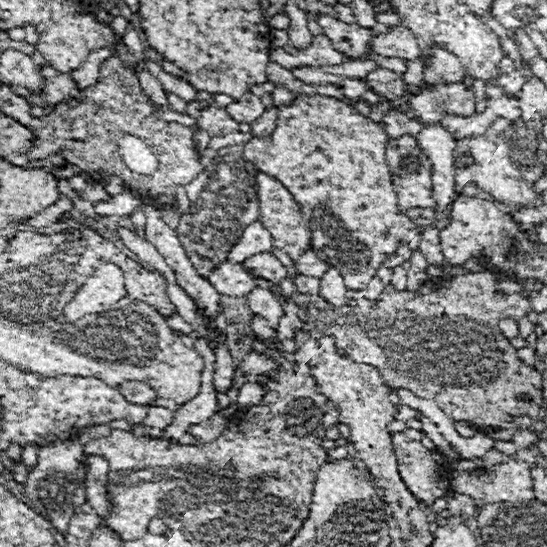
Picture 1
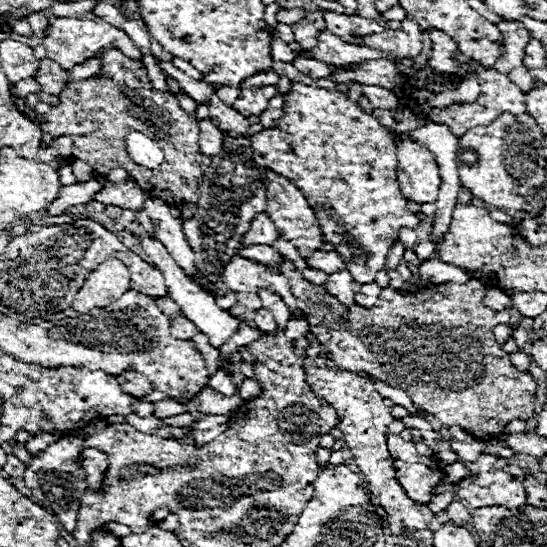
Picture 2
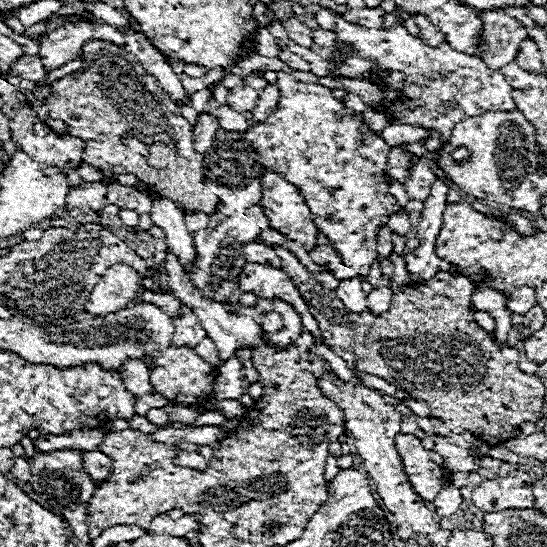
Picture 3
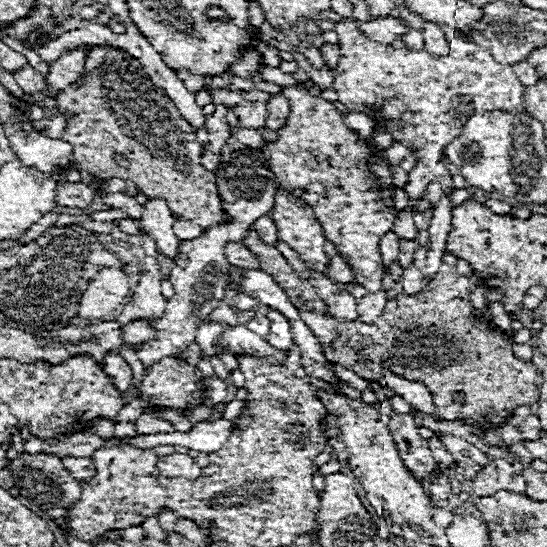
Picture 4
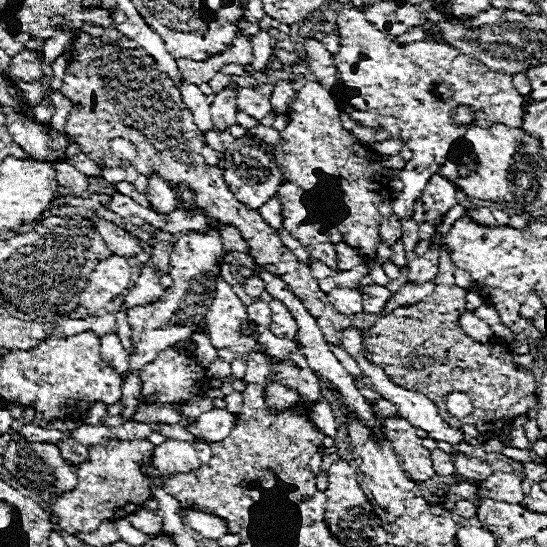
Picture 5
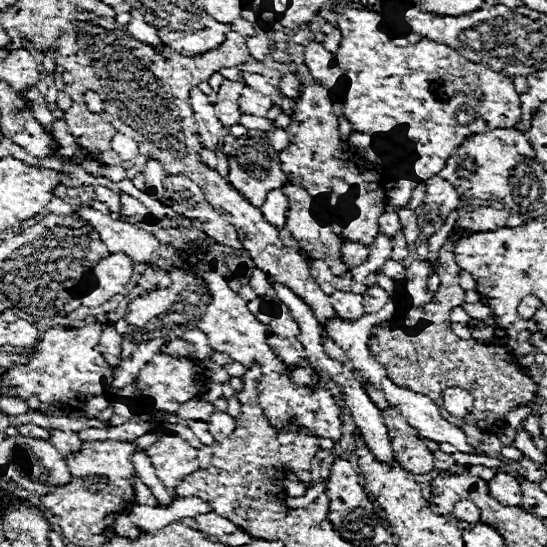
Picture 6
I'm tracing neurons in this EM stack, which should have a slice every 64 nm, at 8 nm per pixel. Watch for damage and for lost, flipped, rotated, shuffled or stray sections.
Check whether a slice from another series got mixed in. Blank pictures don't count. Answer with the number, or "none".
none

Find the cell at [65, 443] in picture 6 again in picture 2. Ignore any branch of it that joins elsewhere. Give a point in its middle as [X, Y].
[95, 463]

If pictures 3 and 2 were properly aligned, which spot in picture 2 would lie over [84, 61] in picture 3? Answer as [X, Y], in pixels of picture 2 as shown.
[93, 66]

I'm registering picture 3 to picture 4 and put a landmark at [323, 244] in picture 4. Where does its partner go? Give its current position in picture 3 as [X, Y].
[316, 229]

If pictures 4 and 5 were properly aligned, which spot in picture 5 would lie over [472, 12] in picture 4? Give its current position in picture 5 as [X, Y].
[470, 22]

